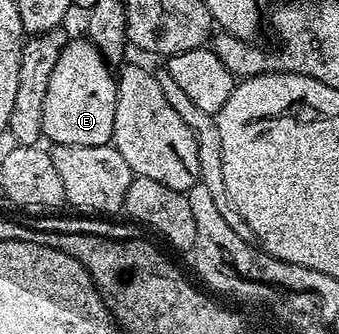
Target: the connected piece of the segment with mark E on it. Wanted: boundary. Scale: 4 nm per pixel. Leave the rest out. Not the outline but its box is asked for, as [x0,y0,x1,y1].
[41,38,117,145]

